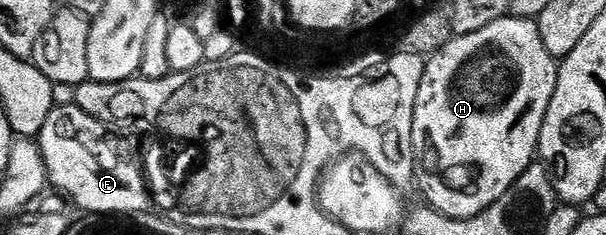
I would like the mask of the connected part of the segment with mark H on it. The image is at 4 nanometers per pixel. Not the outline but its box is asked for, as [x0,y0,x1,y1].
[412,16,559,218]

